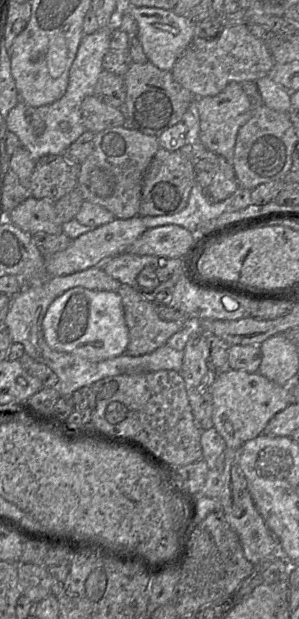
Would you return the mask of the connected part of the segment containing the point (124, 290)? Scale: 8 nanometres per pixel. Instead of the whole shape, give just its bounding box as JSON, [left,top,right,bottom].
[117,284,183,356]

